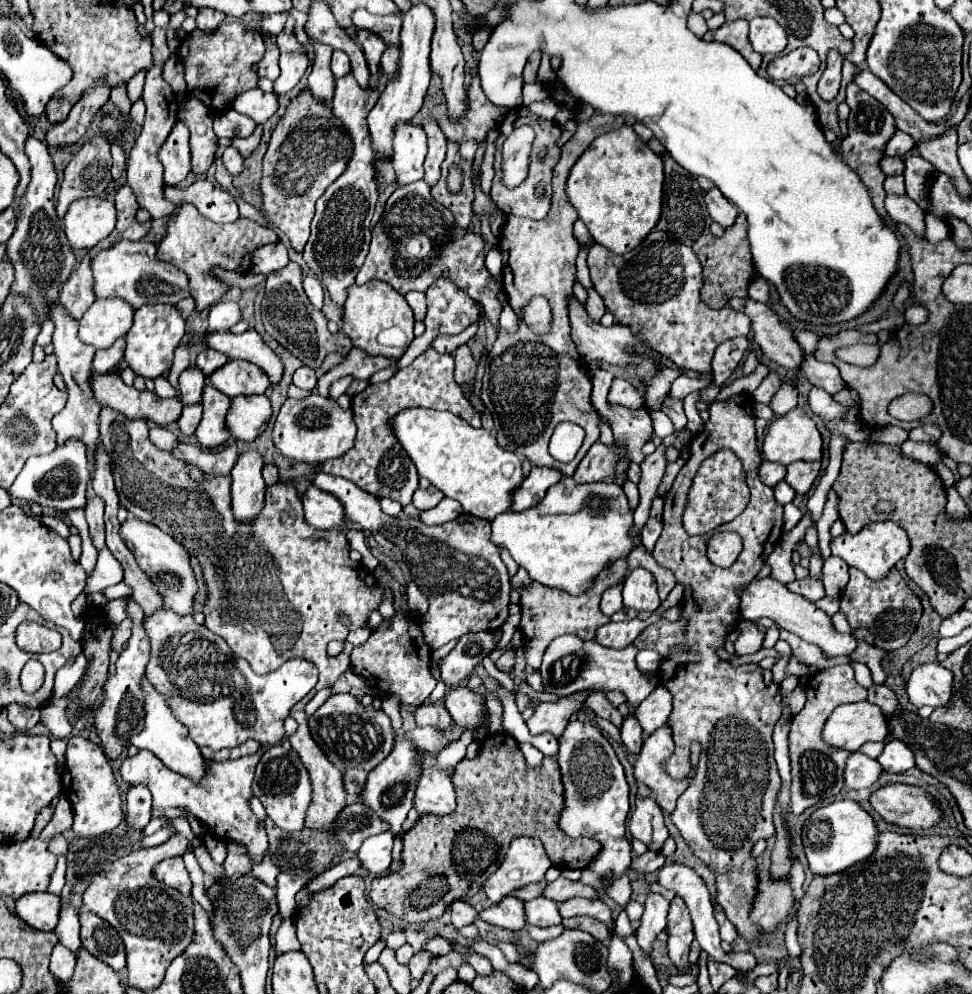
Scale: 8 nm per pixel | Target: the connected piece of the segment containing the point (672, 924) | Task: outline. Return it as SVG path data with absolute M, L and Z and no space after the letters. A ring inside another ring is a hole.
M675 898L671 902L671 910L667 916L667 932L669 932L669 940L667 940L667 948L669 948L669 958L673 962L673 966L685 974L689 970L689 946L695 940L693 934L693 922L689 918L689 910L683 902L683 898Z

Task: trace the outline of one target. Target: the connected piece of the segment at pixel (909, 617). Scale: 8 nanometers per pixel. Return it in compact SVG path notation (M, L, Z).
M851 568L851 578L845 590L841 592L841 614L845 614L849 626L855 628L869 628L875 636L875 646L883 648L885 652L899 650L907 644L911 634L917 628L917 622L921 618L921 600L911 592L911 588L905 584L901 574L893 568L889 576L883 580L869 580L861 570Z

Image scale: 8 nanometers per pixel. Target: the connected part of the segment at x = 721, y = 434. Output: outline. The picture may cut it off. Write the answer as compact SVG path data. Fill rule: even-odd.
M747 394L735 395L735 398L729 398L725 402L715 402L709 408L711 418L705 422L703 430L699 434L695 434L691 438L689 444L689 452L691 458L687 460L687 464L683 466L683 470L679 472L679 476L675 478L667 498L665 498L665 510L663 510L663 532L653 548L653 556L655 560L669 568L677 582L681 582L685 586L683 592L683 600L681 600L681 612L683 618L687 620L687 634L683 634L683 620L679 622L669 622L669 620L657 620L655 624L647 626L637 640L633 642L639 650L643 648L651 648L657 650L663 656L663 662L659 666L661 672L661 684L665 684L669 688L669 692L673 694L673 712L669 716L669 726L673 728L673 740L675 740L675 750L673 754L663 762L665 772L671 776L671 772L691 772L691 764L689 764L689 746L693 740L699 740L703 746L701 752L701 764L697 768L697 774L691 782L691 786L679 796L677 800L677 810L671 814L673 824L679 828L681 836L685 838L685 842L689 844L689 848L693 850L693 854L697 858L701 858L705 864L709 864L715 872L717 872L717 904L721 904L721 908L725 910L727 918L735 924L739 936L743 936L747 942L751 944L759 944L763 942L761 938L761 930L755 922L751 922L749 914L753 910L753 900L757 896L757 884L759 884L759 874L757 874L757 862L751 856L751 850L755 846L757 840L765 838L765 836L773 836L773 810L775 810L775 798L777 792L781 788L781 778L777 772L777 764L773 760L773 742L771 742L771 732L775 722L781 716L781 694L779 694L779 686L773 684L773 676L771 670L761 670L761 666L757 664L745 664L745 666L733 666L731 662L721 660L715 654L715 648L723 646L725 638L729 632L733 632L737 626L737 610L739 610L739 602L737 602L737 586L745 586L745 582L753 580L757 576L757 572L765 566L767 554L771 554L783 534L783 506L779 506L775 502L773 496L773 488L765 486L759 480L759 464L761 464L761 454L757 450L757 438L755 438L755 414L753 414L753 398ZM717 448L731 448L739 460L743 462L743 468L747 472L747 482L751 488L751 500L747 504L747 508L729 524L719 526L715 532L737 532L743 538L743 552L739 554L737 562L731 568L719 568L713 566L707 558L707 540L713 536L713 532L701 534L701 536L689 536L683 528L683 512L687 506L687 494L689 488L693 484L693 478L697 474L701 462L707 458L707 454L713 454ZM677 644L685 644L691 648L689 654L679 654L673 648Z

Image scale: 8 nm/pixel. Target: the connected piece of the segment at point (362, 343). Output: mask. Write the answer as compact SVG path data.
M373 280L363 286L351 286L349 298L343 304L341 320L341 330L351 338L355 348L361 348L369 356L385 356L393 362L397 362L405 354L407 346L415 338L413 310L409 308L407 300L397 290L393 290L393 286L381 280Z

